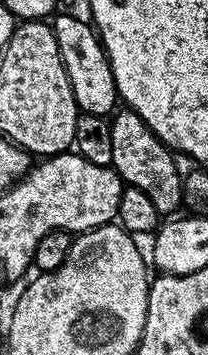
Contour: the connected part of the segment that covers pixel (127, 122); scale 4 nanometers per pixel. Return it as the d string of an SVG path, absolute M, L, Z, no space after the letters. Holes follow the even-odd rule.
M122 107L109 118L112 131L112 159L110 165L126 185L140 187L148 200L156 206L159 215L174 215L184 205L184 173L174 162L175 154L161 141L129 107ZM174 156L174 157L173 157ZM178 209L178 210L177 210Z

